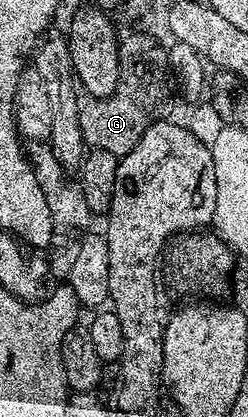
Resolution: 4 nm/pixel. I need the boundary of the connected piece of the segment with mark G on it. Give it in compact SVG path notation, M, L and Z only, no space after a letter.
M143 34L133 35L131 42L131 78L127 78L127 76L120 77L117 88L107 98L92 98L90 96L81 96L77 100L77 120L81 120L81 132L83 133L83 141L92 150L104 150L105 152L113 152L114 154L120 156L127 154L130 150L132 150L132 148L135 147L137 140L141 140L141 136L145 132L145 128L149 128L152 122L156 121L158 114L155 113L157 113L158 110L162 108L163 101L165 101L166 98L171 94L170 88L167 87L167 78L169 82L169 75L171 74L171 62L169 59L167 59L168 47L166 45L162 46L162 44L159 43L155 38L146 38L146 36Z

